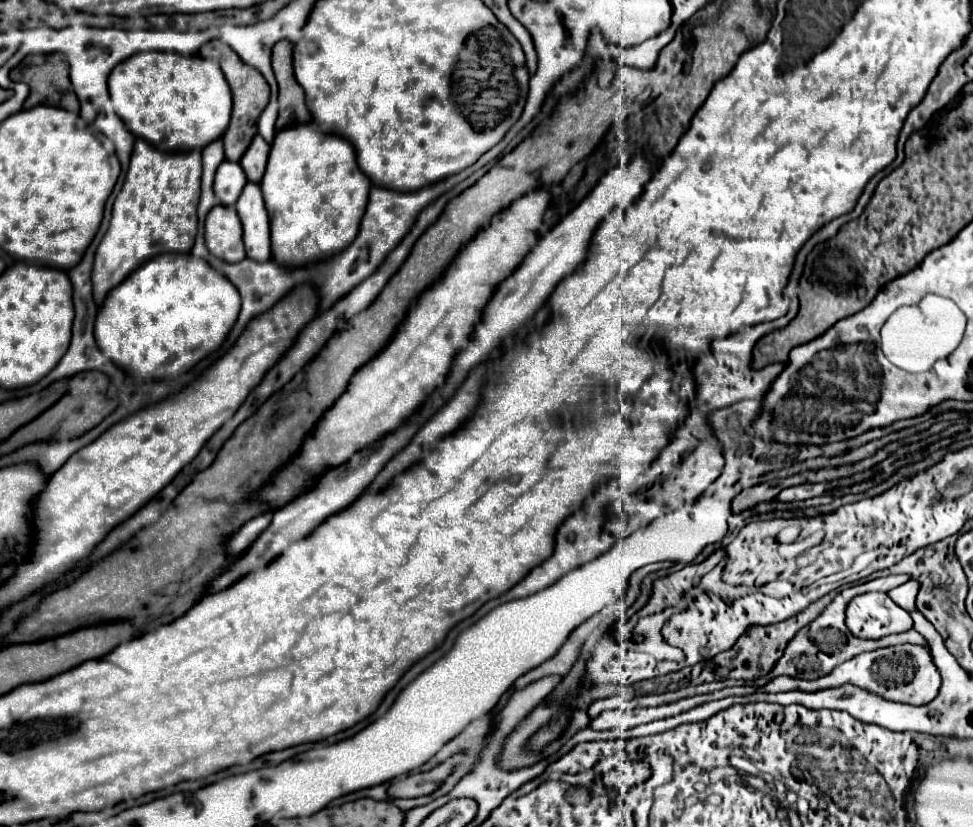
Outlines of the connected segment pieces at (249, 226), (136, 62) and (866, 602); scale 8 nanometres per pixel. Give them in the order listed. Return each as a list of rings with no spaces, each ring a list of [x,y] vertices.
[[[247,183],[235,207],[243,225],[243,243],[247,257],[253,261],[271,259],[269,217],[265,211],[261,187],[255,183]]]
[[[143,51],[111,71],[109,93],[125,127],[165,153],[201,151],[223,137],[231,119],[231,91],[221,67],[211,59]]]
[[[865,593],[847,607],[847,627],[853,635],[875,639],[913,627],[911,615],[891,601],[887,593]]]

